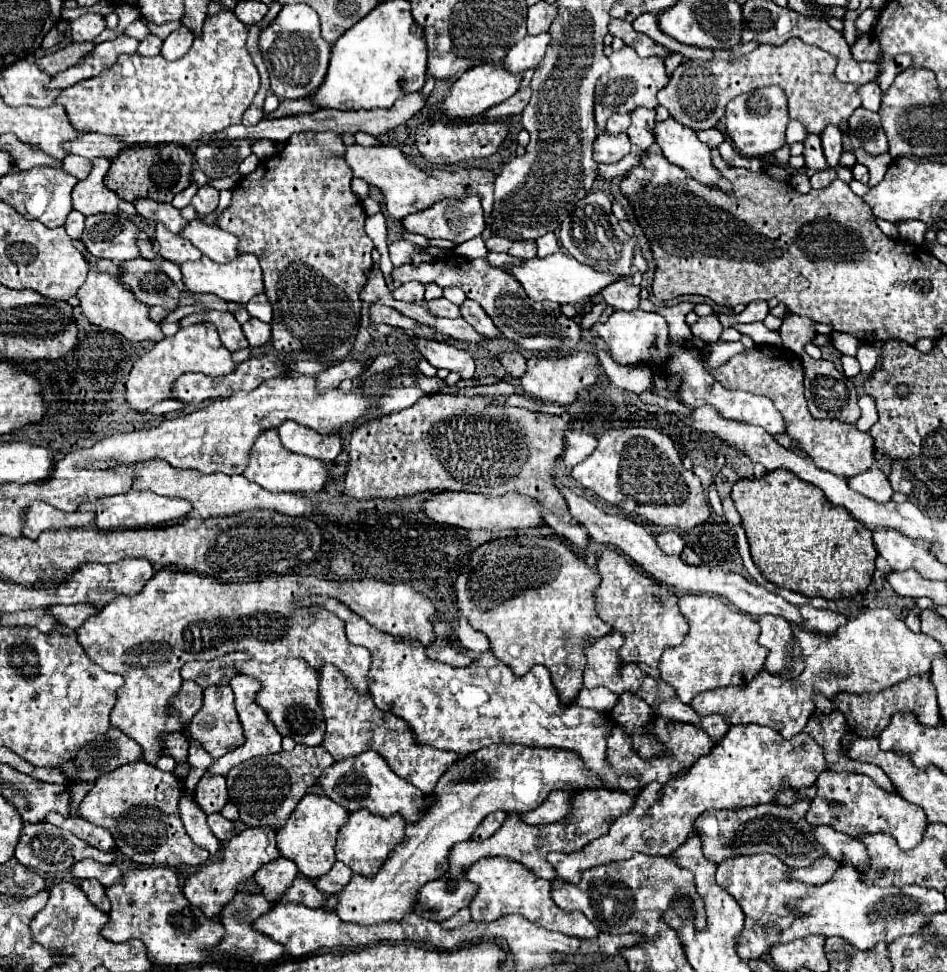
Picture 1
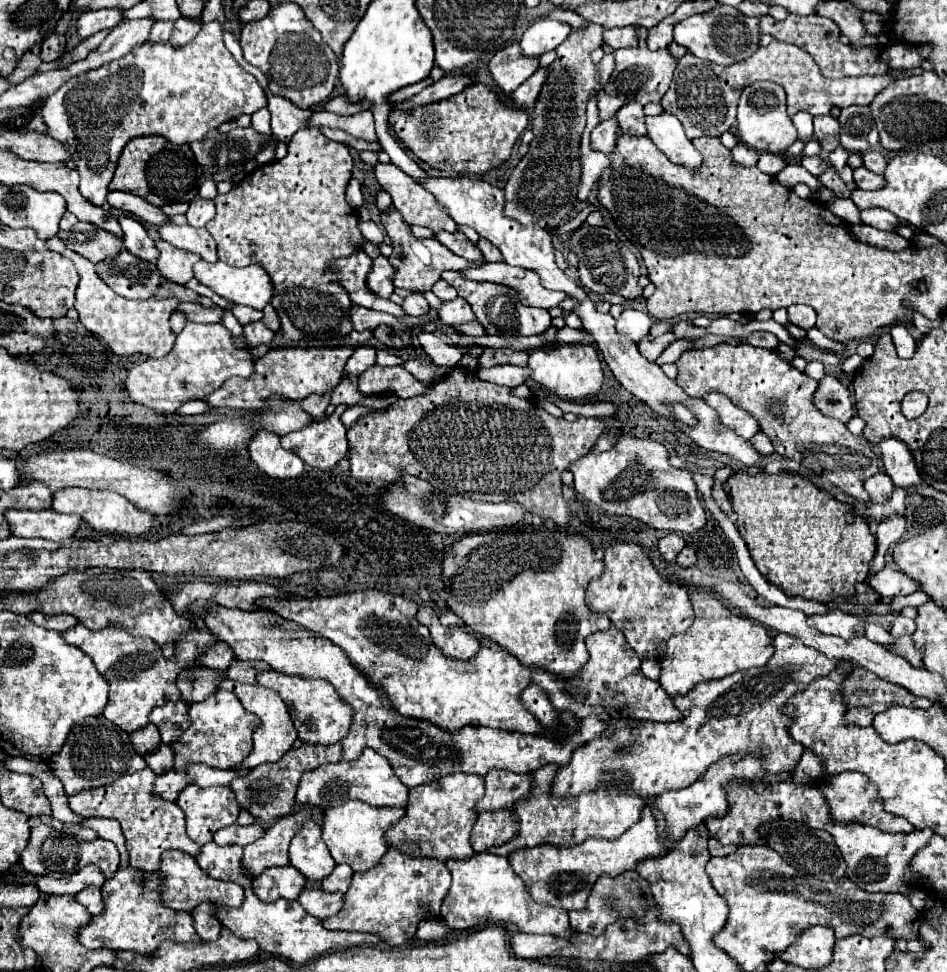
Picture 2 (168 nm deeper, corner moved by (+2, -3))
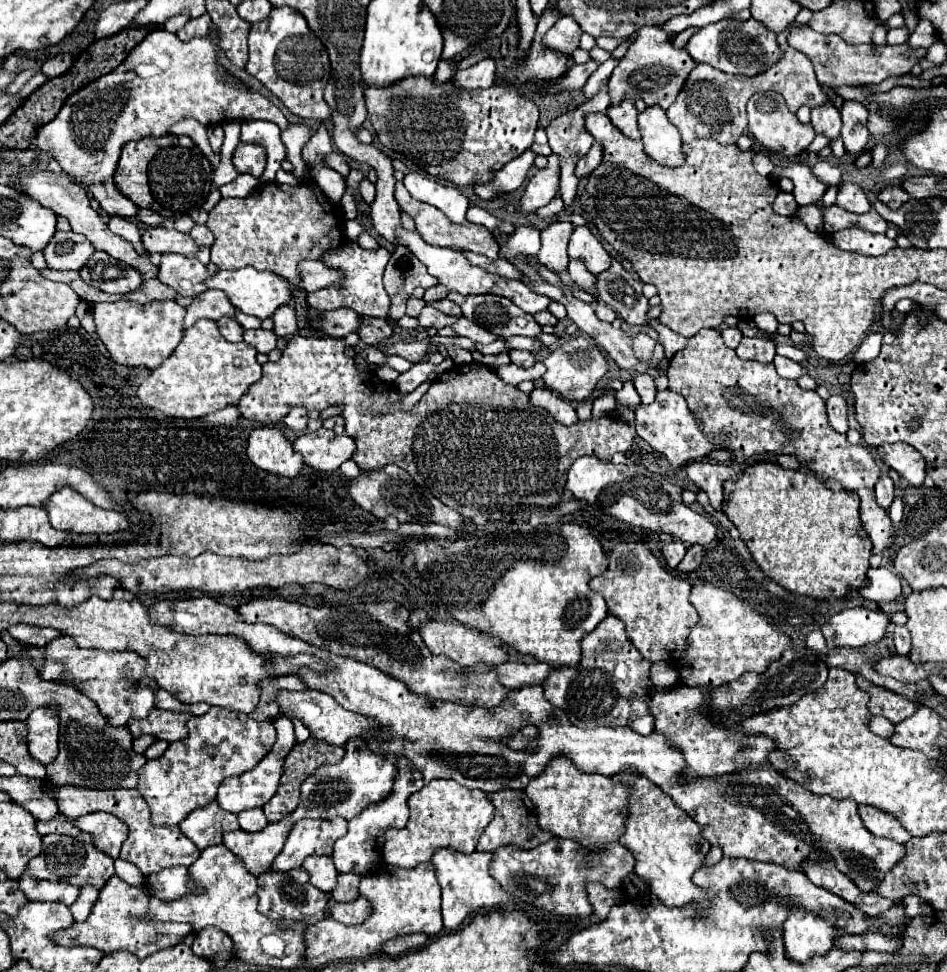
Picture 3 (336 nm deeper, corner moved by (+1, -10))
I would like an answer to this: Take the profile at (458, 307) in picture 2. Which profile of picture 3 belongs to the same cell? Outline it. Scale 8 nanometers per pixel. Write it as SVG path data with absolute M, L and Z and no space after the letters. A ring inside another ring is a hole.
M449 299L431 301L431 307L435 307L435 309L443 311L443 313L447 313L447 315L461 315L461 313L459 313L459 307L457 307L453 301L449 301Z

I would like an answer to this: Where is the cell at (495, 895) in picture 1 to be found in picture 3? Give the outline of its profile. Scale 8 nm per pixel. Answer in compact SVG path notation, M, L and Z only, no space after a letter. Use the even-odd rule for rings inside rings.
M439 847L433 853L431 863L435 867L437 881L443 889L443 923L447 931L459 929L471 915L479 913L479 909L487 911L501 909L511 901L511 895L503 893L501 885L497 885L497 881L493 881L493 877L489 875L491 857L493 857L491 853L479 853L479 851L465 855L449 847Z

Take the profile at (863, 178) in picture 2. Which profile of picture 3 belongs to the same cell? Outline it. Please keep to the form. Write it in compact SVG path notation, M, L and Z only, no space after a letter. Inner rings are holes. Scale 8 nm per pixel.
M891 185L891 187L885 187L883 191L879 191L879 201L881 203L885 203L887 207L891 207L891 209L899 209L903 203L907 203L911 197L907 195L907 193L903 193L901 189L899 189L899 185Z

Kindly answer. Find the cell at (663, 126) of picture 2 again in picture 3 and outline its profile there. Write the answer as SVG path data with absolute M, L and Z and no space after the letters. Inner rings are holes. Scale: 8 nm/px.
M659 105L647 107L637 115L643 151L659 161L661 165L675 167L683 163L683 151L681 151L681 137L675 125L667 119L665 111Z

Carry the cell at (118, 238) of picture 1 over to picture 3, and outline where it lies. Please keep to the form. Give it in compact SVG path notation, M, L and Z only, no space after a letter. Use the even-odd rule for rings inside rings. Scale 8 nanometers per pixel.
M57 231L49 245L43 249L45 263L49 269L57 271L79 271L85 263L87 257L93 253L93 245L87 241L87 237L73 233L73 231Z

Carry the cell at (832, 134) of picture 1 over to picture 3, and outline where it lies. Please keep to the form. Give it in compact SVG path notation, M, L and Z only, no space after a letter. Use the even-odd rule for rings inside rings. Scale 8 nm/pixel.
M819 105L811 109L811 125L815 133L823 133L829 139L837 139L841 131L841 117L835 105Z

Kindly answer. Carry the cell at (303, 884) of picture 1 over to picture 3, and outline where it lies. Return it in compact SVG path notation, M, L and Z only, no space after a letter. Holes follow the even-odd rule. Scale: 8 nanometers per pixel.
M359 897L357 901L351 901L351 903L335 903L331 909L329 909L329 915L343 923L343 925L359 925L363 923L369 915L373 913L371 909L371 903L365 901L365 897Z

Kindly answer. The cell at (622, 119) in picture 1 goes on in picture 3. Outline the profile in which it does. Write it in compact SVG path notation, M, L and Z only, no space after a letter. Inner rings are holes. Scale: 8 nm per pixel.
M593 145L589 151L587 151L587 155L583 155L579 161L577 161L577 167L575 167L575 177L587 177L599 163L601 163L601 157L603 157L603 153L601 153L601 149L599 149L599 145Z

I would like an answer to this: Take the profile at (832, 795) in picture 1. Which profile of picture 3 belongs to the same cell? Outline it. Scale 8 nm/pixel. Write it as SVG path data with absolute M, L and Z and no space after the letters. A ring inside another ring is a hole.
M861 805L859 817L861 817L863 825L877 837L887 837L897 843L907 843L911 839L907 829L903 829L903 825L899 825L899 821L891 813L883 813L877 807Z

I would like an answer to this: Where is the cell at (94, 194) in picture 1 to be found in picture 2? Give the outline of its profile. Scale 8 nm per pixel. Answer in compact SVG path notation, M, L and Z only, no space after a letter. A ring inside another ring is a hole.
M212 20L202 24L198 36L182 48L172 48L168 42L144 42L120 60L70 78L40 106L40 114L48 124L48 136L78 150L80 194L94 206L102 206L116 160L132 138L164 136L174 144L190 144L220 124L264 106L266 96L260 84L238 66L224 46L222 24Z

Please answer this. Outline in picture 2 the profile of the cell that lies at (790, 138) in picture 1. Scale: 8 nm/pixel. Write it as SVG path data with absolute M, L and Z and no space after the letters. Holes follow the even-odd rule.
M798 112L796 116L792 116L792 122L794 122L796 130L798 130L798 140L802 140L802 142L812 140L814 132L812 132L812 116L810 114Z

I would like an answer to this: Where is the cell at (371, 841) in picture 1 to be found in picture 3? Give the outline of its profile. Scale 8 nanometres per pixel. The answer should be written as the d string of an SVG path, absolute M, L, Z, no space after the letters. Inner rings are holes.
M401 759L397 761L397 775L395 775L395 783L393 789L389 793L389 797L381 799L375 805L369 805L359 817L349 821L349 831L345 837L341 837L335 843L333 849L333 861L339 873L367 873L371 869L371 865L375 861L379 861L381 851L383 851L383 841L385 841L385 831L395 827L395 829L403 829L409 821L409 807L407 807L407 799L409 795L417 793L423 787L423 775L419 769L413 767L413 763L409 759Z

